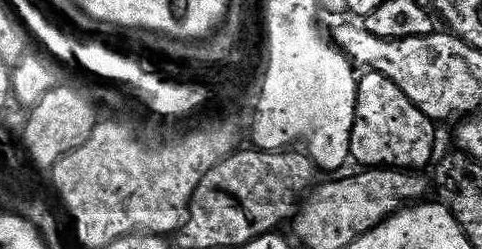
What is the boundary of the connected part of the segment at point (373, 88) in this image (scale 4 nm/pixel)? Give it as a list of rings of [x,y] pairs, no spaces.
[[[369,71],[361,74],[358,82],[358,102],[354,108],[354,126],[350,136],[350,156],[355,162],[358,160],[362,164],[359,166],[371,169],[429,170],[435,160],[434,144],[438,141],[438,133],[434,129],[437,129],[435,122],[431,121],[428,115],[424,115],[424,111],[420,111],[420,107],[416,107],[416,103],[412,103],[412,99],[408,99],[408,95],[404,95],[404,91],[396,87],[396,83],[392,83],[392,79]]]

